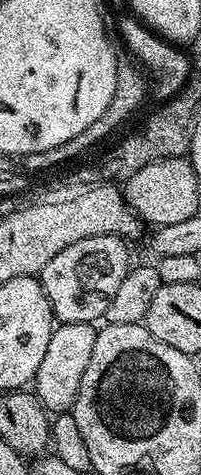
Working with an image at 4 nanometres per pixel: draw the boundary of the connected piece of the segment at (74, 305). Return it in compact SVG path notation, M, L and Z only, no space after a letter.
M112 233L106 235L90 235L90 239L78 239L70 247L62 247L46 267L38 274L40 286L46 291L46 299L52 308L53 318L60 323L82 323L90 321L99 322L99 317L103 318L110 307L110 299L114 299L114 294L118 291L118 286L122 279L126 279L130 268L128 261L128 249L125 238L116 237Z

